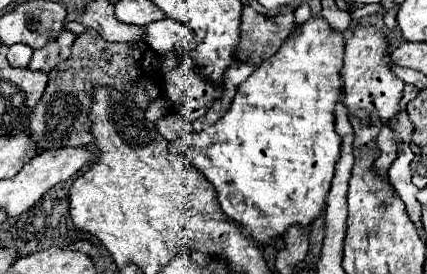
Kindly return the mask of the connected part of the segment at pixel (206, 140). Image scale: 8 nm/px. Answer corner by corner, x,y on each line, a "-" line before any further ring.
310,17
308,23
300,25
300,33
298,35
290,35
284,45
278,49
278,53
270,59
266,59
260,67
254,71
252,77
248,77
240,87
238,87
238,93
230,105
230,109
222,115
222,119
210,127
206,127
204,131
200,133
192,133
188,137
182,137
182,139
176,139
176,141
170,141
168,145
168,151
174,153
174,155
184,155
188,157
204,177
210,177
210,183
216,187
216,193
220,197
220,205
222,205
222,211
234,219
240,227
246,229
246,233
260,245
274,245
274,241
278,237
284,237
284,233
292,227
292,225
298,225
300,229
310,229
312,221
316,221
324,209
326,209
326,195
330,191
330,183
332,183
332,177
334,177
334,165
336,161
340,159
340,139
334,131
334,103
338,101
338,95
340,95
340,69
342,69
342,55
344,55
344,39
342,39
342,33
338,31
332,31
328,27
328,23
324,21
324,17

